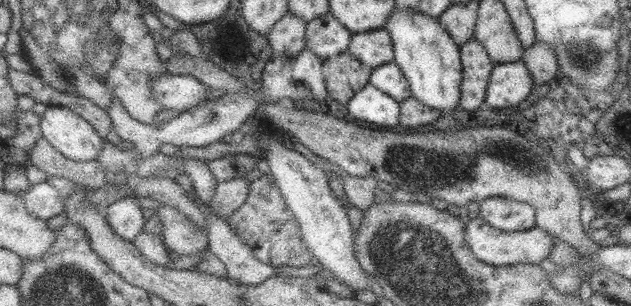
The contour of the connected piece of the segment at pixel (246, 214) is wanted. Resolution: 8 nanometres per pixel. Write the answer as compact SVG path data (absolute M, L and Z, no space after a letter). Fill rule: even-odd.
M272 173L263 175L249 185L247 200L228 219L231 229L251 247L253 254L271 266L295 266L301 268L315 262L313 254L303 240L301 226L295 220L295 214L287 206Z

